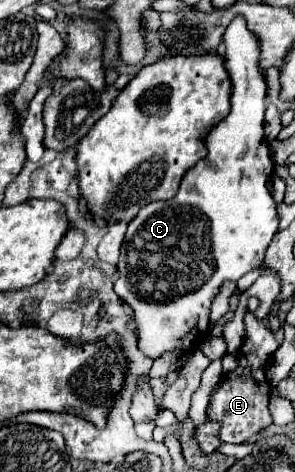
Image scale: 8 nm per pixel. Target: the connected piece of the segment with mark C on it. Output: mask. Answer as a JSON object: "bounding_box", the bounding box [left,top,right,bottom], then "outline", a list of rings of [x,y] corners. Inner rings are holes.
{"bounding_box":[114,16,278,358],"outline":[[[236,16],[224,32],[226,44],[226,68],[232,80],[232,110],[218,122],[206,136],[208,156],[200,160],[180,182],[174,198],[150,202],[128,224],[120,260],[118,280],[114,284],[116,294],[128,302],[134,310],[134,322],[138,328],[140,350],[158,358],[166,350],[192,352],[208,334],[208,316],[212,298],[218,294],[224,280],[238,280],[252,268],[258,268],[264,260],[266,248],[278,230],[276,202],[270,196],[268,180],[274,172],[274,160],[270,146],[264,138],[264,112],[266,112],[266,80],[260,68],[260,42],[248,30],[244,16]]]}

